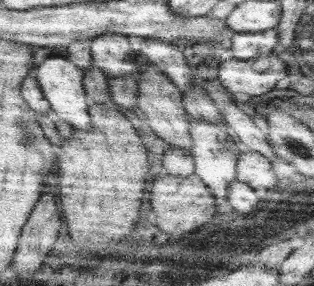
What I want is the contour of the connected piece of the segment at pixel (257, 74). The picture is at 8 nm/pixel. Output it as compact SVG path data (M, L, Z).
M271 53L260 59L224 61L218 69L220 83L230 93L246 93L246 95L264 95L274 87L281 87L285 79L287 65L282 59Z

